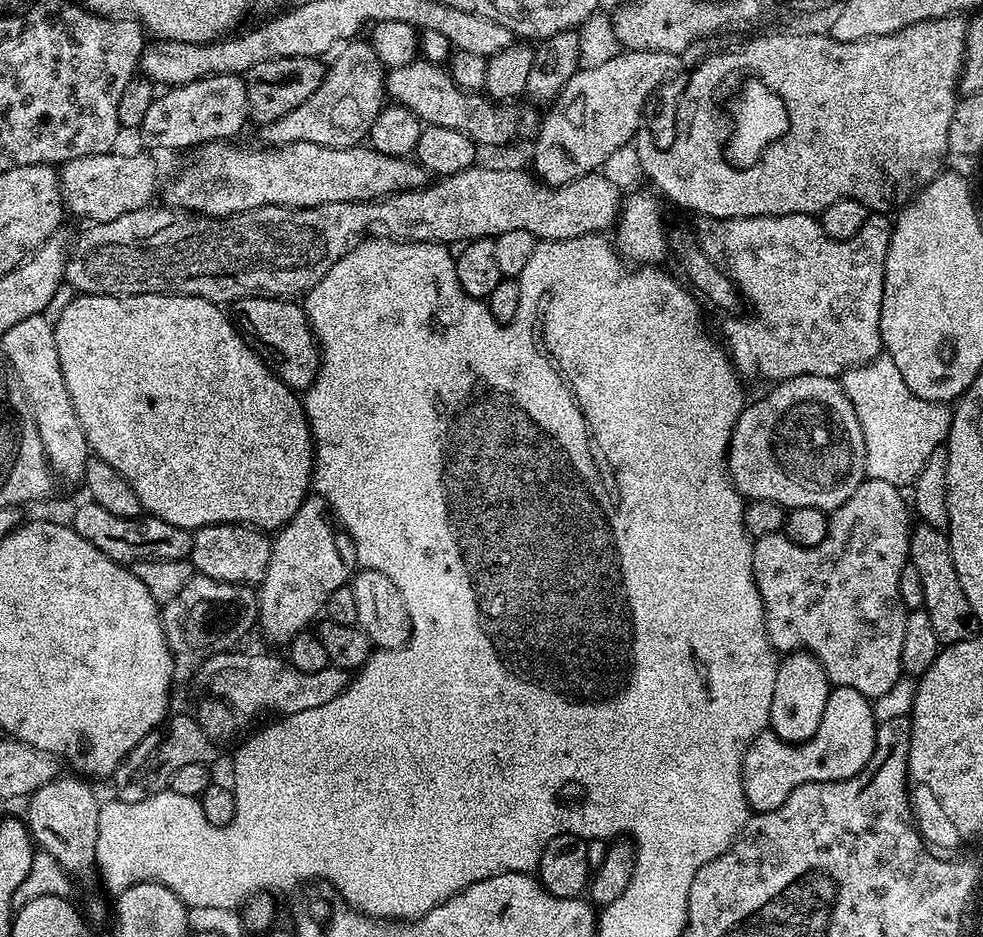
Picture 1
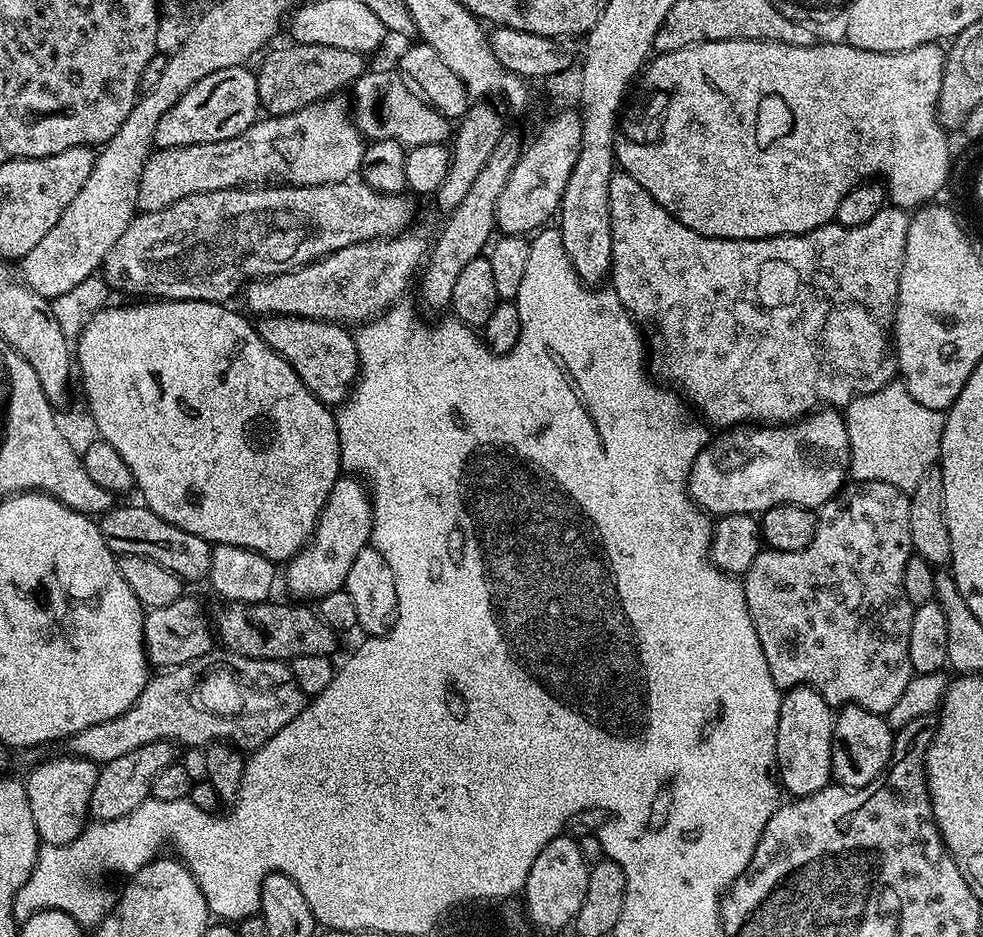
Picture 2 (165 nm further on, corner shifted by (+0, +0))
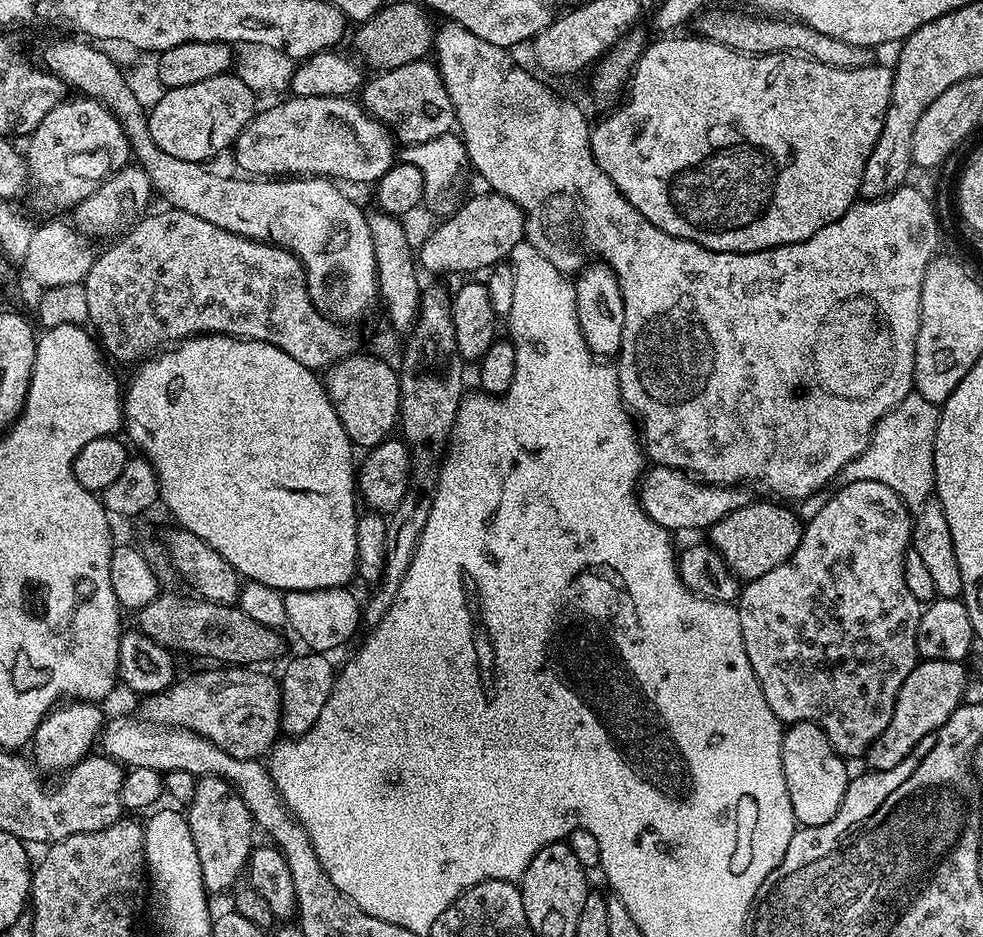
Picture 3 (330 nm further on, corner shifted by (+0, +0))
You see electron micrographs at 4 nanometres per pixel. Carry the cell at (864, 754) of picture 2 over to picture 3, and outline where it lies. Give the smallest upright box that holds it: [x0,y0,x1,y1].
[866,659,965,771]

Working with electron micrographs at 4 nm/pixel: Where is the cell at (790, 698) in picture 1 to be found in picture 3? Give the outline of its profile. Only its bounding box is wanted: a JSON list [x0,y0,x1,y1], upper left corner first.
[782,722,850,828]

